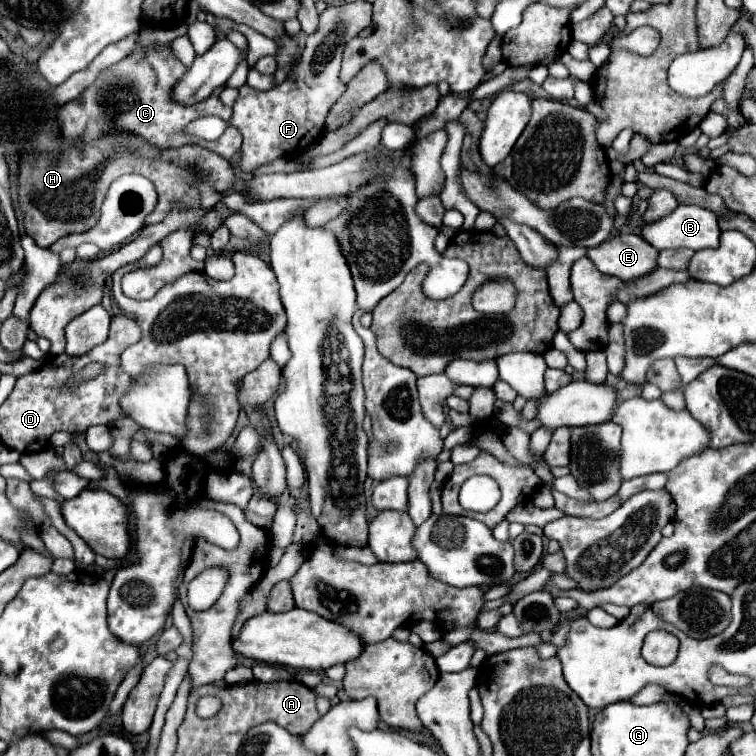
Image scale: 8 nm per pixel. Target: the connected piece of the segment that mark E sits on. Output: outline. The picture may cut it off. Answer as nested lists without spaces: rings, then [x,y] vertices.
[[[621,234],[605,240],[601,246],[589,248],[587,256],[601,272],[625,282],[651,274],[657,268],[655,248],[637,234]]]

